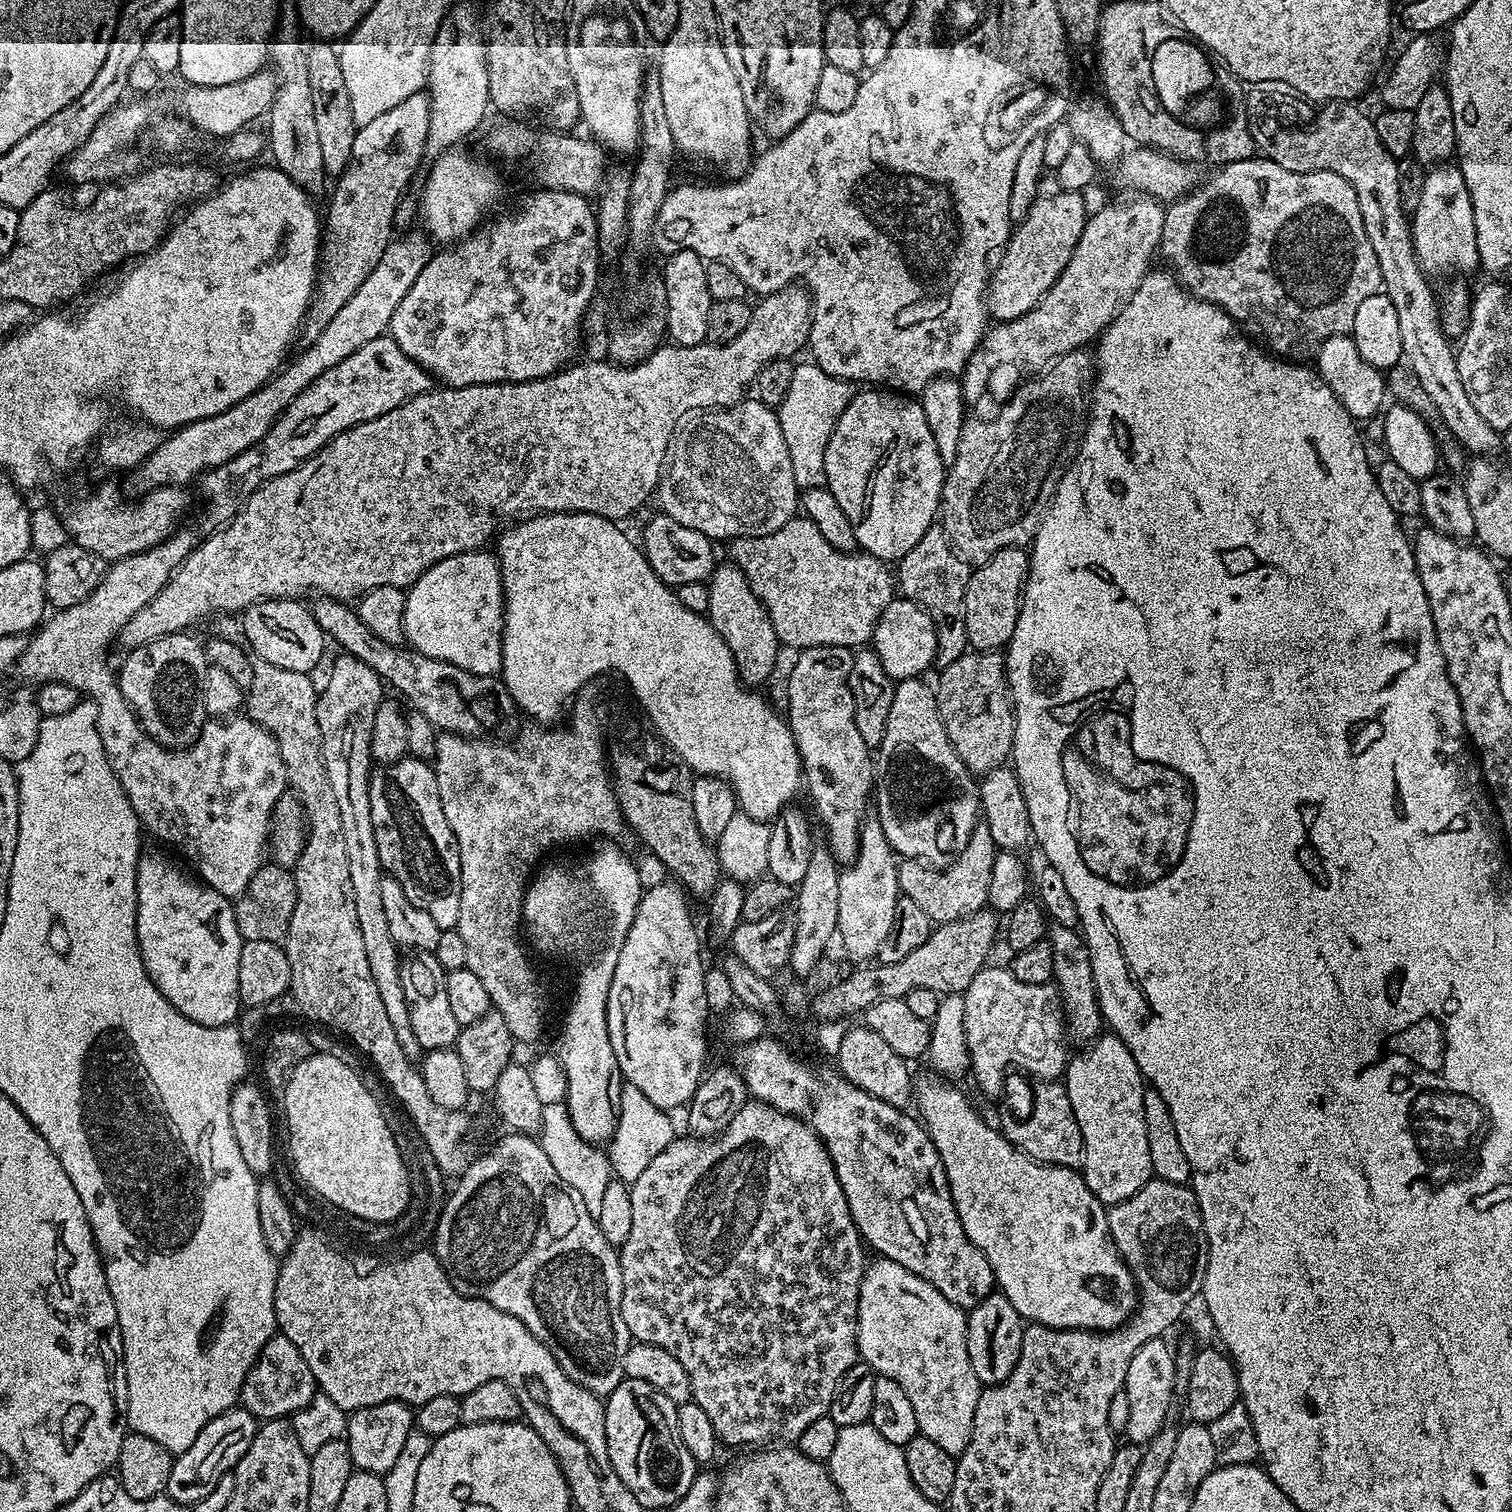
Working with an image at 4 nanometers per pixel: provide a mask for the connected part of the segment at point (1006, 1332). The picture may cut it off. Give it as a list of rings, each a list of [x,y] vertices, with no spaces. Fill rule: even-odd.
[[[994,1290],[978,1306],[974,1306],[967,1313],[968,1325],[966,1326],[966,1354],[970,1354],[970,1366],[974,1366],[974,1374],[980,1379],[981,1385],[1001,1384],[1014,1374],[1014,1366],[1018,1366],[1018,1354],[1022,1354],[1022,1334],[1026,1327],[1024,1317],[1010,1306],[1010,1298],[1006,1298],[1003,1292]]]

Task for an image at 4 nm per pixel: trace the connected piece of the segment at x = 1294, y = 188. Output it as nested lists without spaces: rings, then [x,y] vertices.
[[[1255,158],[1256,160],[1236,160],[1229,159],[1228,163],[1217,167],[1216,172],[1208,181],[1201,183],[1199,186],[1192,189],[1180,199],[1171,201],[1167,205],[1164,213],[1164,225],[1162,226],[1162,238],[1158,249],[1159,255],[1165,256],[1168,259],[1167,267],[1171,269],[1177,280],[1196,296],[1199,300],[1208,300],[1212,304],[1216,304],[1224,312],[1230,313],[1232,319],[1237,322],[1245,320],[1248,324],[1260,323],[1260,332],[1268,339],[1267,347],[1271,349],[1275,355],[1281,358],[1304,358],[1304,355],[1315,353],[1322,342],[1326,342],[1326,338],[1331,336],[1347,336],[1351,333],[1354,326],[1354,314],[1358,310],[1359,304],[1366,298],[1370,298],[1370,294],[1381,291],[1382,281],[1380,279],[1380,271],[1378,270],[1378,258],[1374,258],[1374,246],[1370,246],[1370,238],[1366,238],[1366,226],[1362,226],[1362,210],[1358,210],[1358,198],[1354,194],[1354,186],[1350,186],[1350,182],[1346,182],[1346,178],[1338,178],[1338,174],[1330,174],[1329,172],[1295,172],[1294,170],[1286,170],[1282,166],[1278,166],[1278,162],[1273,160],[1265,160],[1263,158]]]

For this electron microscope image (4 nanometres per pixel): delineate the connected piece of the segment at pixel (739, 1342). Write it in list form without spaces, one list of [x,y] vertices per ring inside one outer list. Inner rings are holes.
[[[745,1102],[738,1110],[738,1114],[734,1114],[734,1118],[730,1118],[730,1122],[726,1127],[721,1132],[716,1133],[715,1136],[711,1138],[688,1139],[692,1140],[683,1140],[683,1138],[672,1140],[670,1146],[666,1146],[666,1150],[662,1150],[662,1154],[658,1154],[658,1158],[654,1158],[654,1162],[650,1162],[650,1166],[646,1166],[646,1170],[642,1170],[640,1177],[630,1185],[632,1190],[630,1194],[630,1234],[627,1235],[626,1242],[619,1245],[618,1248],[622,1276],[622,1306],[620,1307],[622,1310],[622,1319],[626,1322],[626,1330],[630,1330],[633,1341],[658,1346],[662,1350],[674,1354],[674,1358],[678,1358],[678,1362],[682,1362],[682,1370],[686,1370],[686,1378],[690,1378],[690,1390],[692,1391],[691,1403],[702,1406],[702,1411],[710,1417],[710,1422],[714,1425],[714,1430],[716,1431],[716,1439],[721,1445],[756,1444],[759,1440],[772,1440],[768,1442],[796,1442],[796,1439],[811,1424],[818,1423],[820,1419],[823,1421],[827,1417],[828,1407],[834,1398],[834,1390],[838,1386],[842,1374],[846,1374],[846,1370],[850,1370],[850,1366],[858,1363],[856,1319],[858,1318],[858,1294],[860,1293],[864,1269],[866,1267],[866,1259],[864,1260],[864,1252],[866,1253],[865,1245],[862,1243],[860,1232],[852,1220],[850,1206],[846,1202],[846,1194],[838,1182],[836,1171],[832,1166],[832,1159],[828,1151],[824,1148],[824,1144],[816,1136],[816,1133],[804,1121],[799,1120],[797,1116],[779,1112],[776,1108],[770,1107],[769,1104]]]

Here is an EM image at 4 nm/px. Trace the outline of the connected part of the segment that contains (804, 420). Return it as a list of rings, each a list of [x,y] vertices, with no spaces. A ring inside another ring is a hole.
[[[815,362],[807,363],[797,363],[794,366],[789,393],[776,410],[790,453],[794,480],[802,490],[825,483],[825,447],[829,444],[830,434],[833,433],[838,418],[854,395],[853,385],[849,381],[826,374]]]

